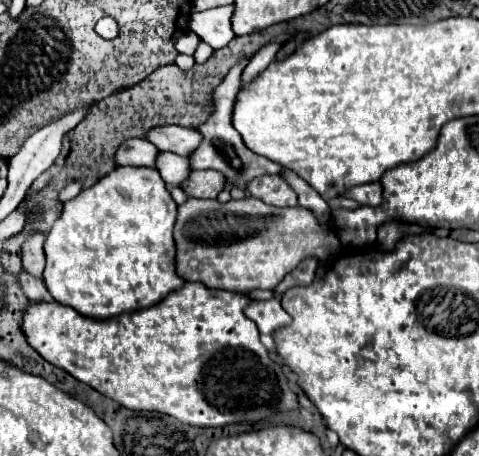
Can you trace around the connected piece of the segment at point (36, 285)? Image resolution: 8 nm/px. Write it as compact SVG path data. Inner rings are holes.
M26 272L20 274L20 286L24 288L28 300L34 302L34 304L36 304L36 302L48 302L48 300L50 300L50 294L48 294L46 284L44 284L42 280L38 280L38 278L28 276Z

